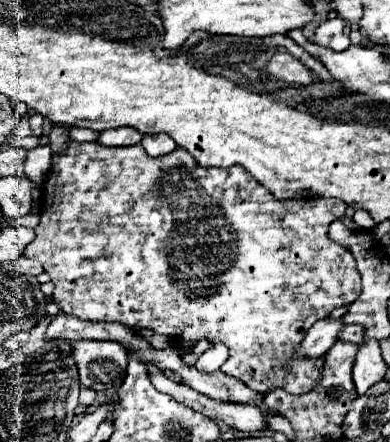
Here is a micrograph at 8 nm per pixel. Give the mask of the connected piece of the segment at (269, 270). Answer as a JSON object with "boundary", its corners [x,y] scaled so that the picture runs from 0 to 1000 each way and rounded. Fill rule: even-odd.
{"boundary":[[[177,319],[177,328],[156,346],[136,351],[126,396],[105,419],[105,505],[90,514],[95,536],[85,541],[85,550],[69,554],[64,581],[100,590],[110,600],[110,609],[126,618],[131,640],[141,645],[136,676],[151,686],[162,708],[192,713],[203,722],[228,722],[228,726],[305,726],[336,744],[392,744],[397,753],[433,758],[449,771],[536,767],[546,776],[577,776],[587,785],[587,812],[567,830],[572,844],[633,867],[644,880],[659,880],[669,889],[705,880],[705,876],[731,876],[741,889],[787,889],[823,857],[828,812],[746,808],[746,794],[772,776],[787,744],[808,726],[844,717],[844,708],[864,695],[900,690],[926,663],[926,631],[921,631],[921,613],[910,604],[910,586],[905,586],[900,568],[854,550],[838,536],[844,505],[879,491],[885,473],[890,473],[890,464],[879,468],[879,455],[864,455],[864,450],[710,455],[700,446],[700,437],[690,437],[674,419],[664,419],[644,391],[628,391],[623,378],[613,378],[613,373],[582,378],[582,382],[510,378],[505,364],[464,333],[423,355],[397,360],[397,355],[382,355],[362,328],[269,333],[254,324]],[[562,645],[592,649],[592,658],[587,658],[592,676],[582,676],[572,686],[531,686],[531,713],[546,717],[531,726],[551,726],[551,731],[485,731],[485,676],[490,672],[531,672]]]}

